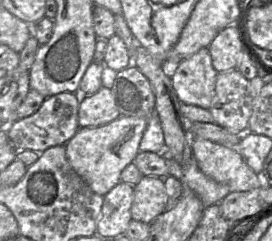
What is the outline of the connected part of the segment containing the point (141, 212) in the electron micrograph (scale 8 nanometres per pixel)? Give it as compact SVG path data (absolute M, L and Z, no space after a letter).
M142 176L134 186L131 206L133 220L151 224L166 208L166 190L163 177Z

